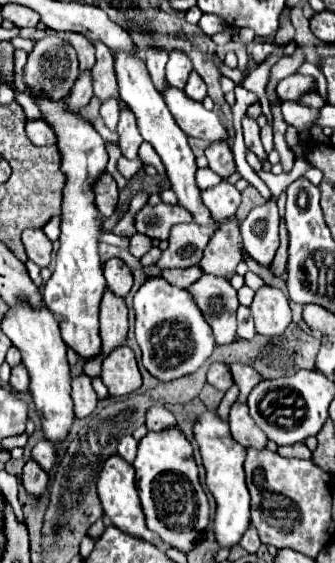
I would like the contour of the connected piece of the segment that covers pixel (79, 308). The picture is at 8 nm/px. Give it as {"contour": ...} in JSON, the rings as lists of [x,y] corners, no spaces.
{"contour":[[[45,92],[33,94],[33,102],[39,106],[43,114],[43,122],[47,122],[57,136],[57,150],[61,154],[61,170],[65,174],[63,188],[63,204],[61,204],[61,236],[59,236],[59,252],[55,258],[53,276],[43,286],[45,306],[59,318],[63,324],[61,336],[67,346],[71,346],[85,360],[99,354],[101,338],[99,338],[99,306],[103,292],[107,288],[103,278],[103,266],[99,258],[99,236],[103,226],[103,216],[95,206],[95,184],[105,174],[109,156],[105,150],[103,138],[97,134],[91,122],[81,118],[81,114],[67,108],[65,98],[53,100]]]}

